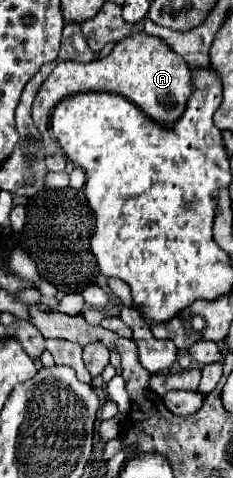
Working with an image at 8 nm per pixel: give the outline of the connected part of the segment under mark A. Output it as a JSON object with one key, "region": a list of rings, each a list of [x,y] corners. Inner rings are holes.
{"region":[[[133,32],[121,42],[115,44],[109,56],[97,58],[89,64],[79,62],[59,62],[59,66],[51,72],[51,76],[43,82],[35,102],[33,102],[33,120],[37,130],[43,136],[43,144],[47,150],[47,168],[53,172],[63,172],[67,166],[67,156],[59,148],[57,140],[49,134],[49,118],[53,114],[53,108],[65,100],[71,94],[79,92],[119,92],[127,100],[131,100],[135,106],[139,106],[153,122],[171,126],[177,122],[177,118],[185,112],[189,94],[193,94],[193,78],[187,62],[169,50],[161,40],[145,34],[145,32]]]}

